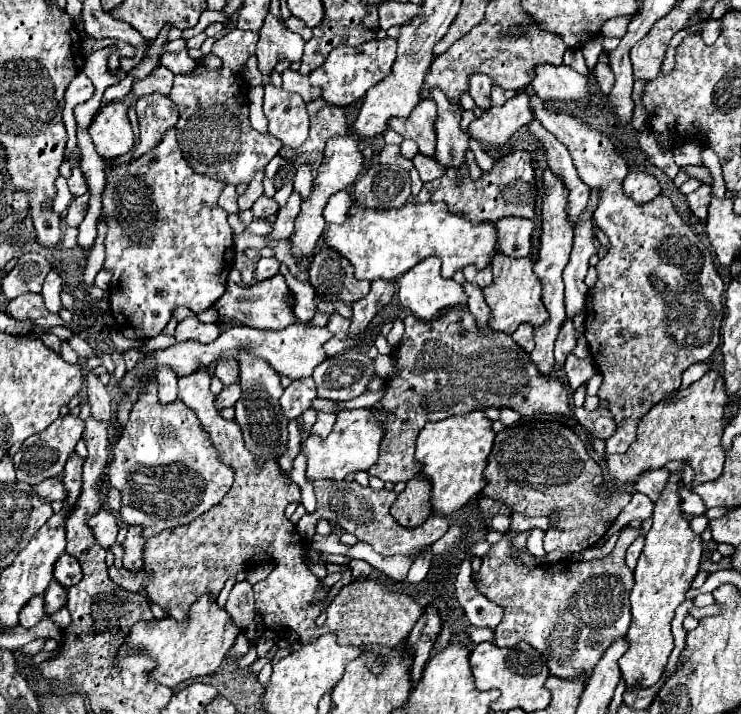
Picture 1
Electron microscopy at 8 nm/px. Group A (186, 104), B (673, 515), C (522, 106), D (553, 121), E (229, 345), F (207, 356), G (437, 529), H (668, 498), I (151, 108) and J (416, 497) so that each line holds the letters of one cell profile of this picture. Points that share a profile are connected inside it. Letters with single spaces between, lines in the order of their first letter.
A
B H
C
D
E F
G
I
J

